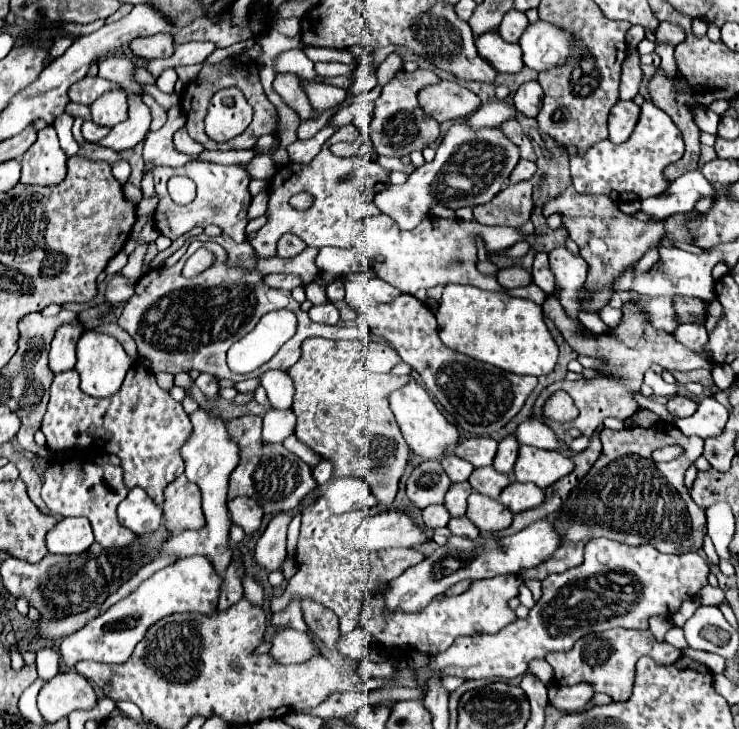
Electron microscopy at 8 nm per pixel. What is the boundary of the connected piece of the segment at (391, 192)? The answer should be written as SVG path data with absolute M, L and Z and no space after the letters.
M467 119L455 121L437 147L435 159L409 175L407 183L391 185L387 191L379 193L375 197L375 205L401 229L415 229L423 217L427 217L433 203L459 209L477 207L491 201L505 187L505 181L509 179L519 159L519 147L499 127L471 129Z

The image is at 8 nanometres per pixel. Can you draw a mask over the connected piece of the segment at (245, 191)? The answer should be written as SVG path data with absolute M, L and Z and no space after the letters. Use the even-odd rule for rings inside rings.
M191 161L183 167L163 167L157 165L153 169L153 181L155 181L155 191L159 197L159 205L155 209L155 225L159 233L167 235L169 239L177 239L183 233L191 231L193 227L207 227L207 225L217 225L221 227L229 237L233 237L237 243L245 241L245 227L247 227L247 207L251 203L251 193L249 193L249 173L245 165L215 165L215 163L203 163L203 161ZM175 175L185 175L195 181L197 185L197 197L189 205L175 205L169 199L167 193L167 181Z

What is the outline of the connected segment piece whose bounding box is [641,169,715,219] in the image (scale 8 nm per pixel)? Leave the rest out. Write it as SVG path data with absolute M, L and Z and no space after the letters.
M695 169L675 179L669 185L669 189L659 197L643 199L641 205L643 205L643 213L655 215L659 219L667 219L669 215L675 213L691 213L701 197L713 197L713 193L715 193L713 185L703 177L699 169Z

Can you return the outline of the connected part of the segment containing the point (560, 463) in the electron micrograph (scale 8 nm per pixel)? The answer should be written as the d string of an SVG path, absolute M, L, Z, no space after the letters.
M521 445L513 475L517 481L531 481L545 489L569 475L573 469L575 463L563 453Z

